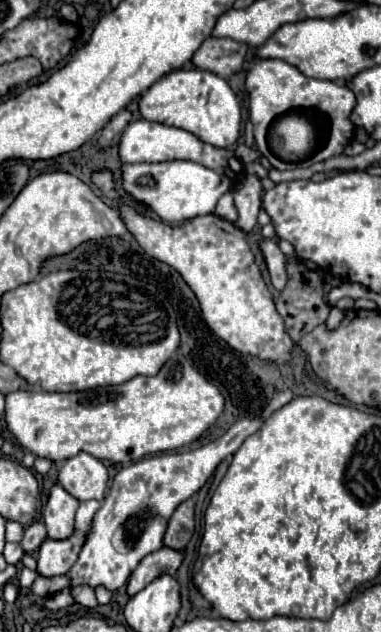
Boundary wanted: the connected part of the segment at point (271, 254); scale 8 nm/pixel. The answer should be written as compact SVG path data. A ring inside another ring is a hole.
M263 240L261 242L261 250L263 256L267 260L267 268L271 274L271 282L277 290L283 290L287 284L287 274L285 274L285 254L279 250L275 240Z

